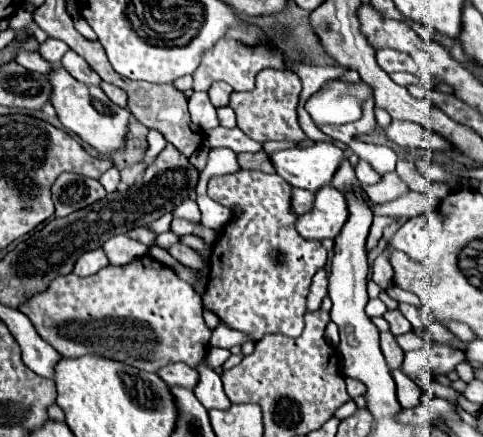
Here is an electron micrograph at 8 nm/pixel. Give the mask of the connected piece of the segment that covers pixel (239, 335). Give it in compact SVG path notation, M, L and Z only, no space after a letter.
M219 320L219 326L213 330L211 336L211 346L219 346L219 348L233 348L235 344L243 344L247 342L248 336L245 332L233 330L229 328L223 320Z

